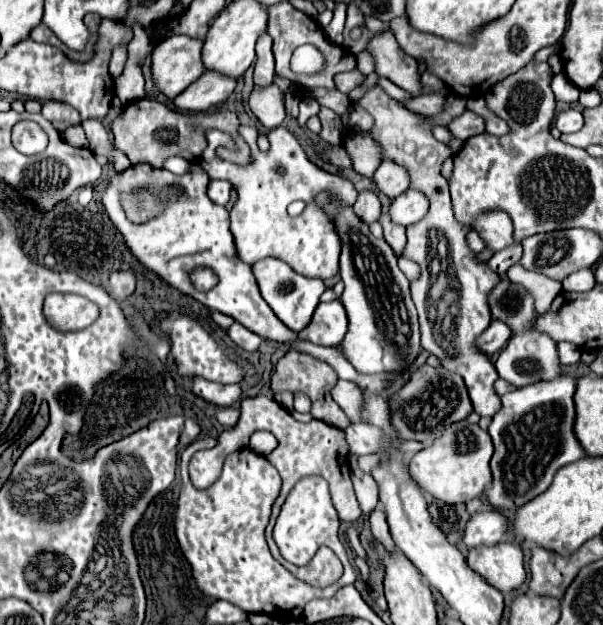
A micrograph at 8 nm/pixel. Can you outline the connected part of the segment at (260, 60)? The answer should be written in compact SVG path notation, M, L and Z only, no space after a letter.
M262 34L256 42L256 68L254 68L254 84L258 88L272 84L274 78L274 54L272 54L272 38L270 34Z

